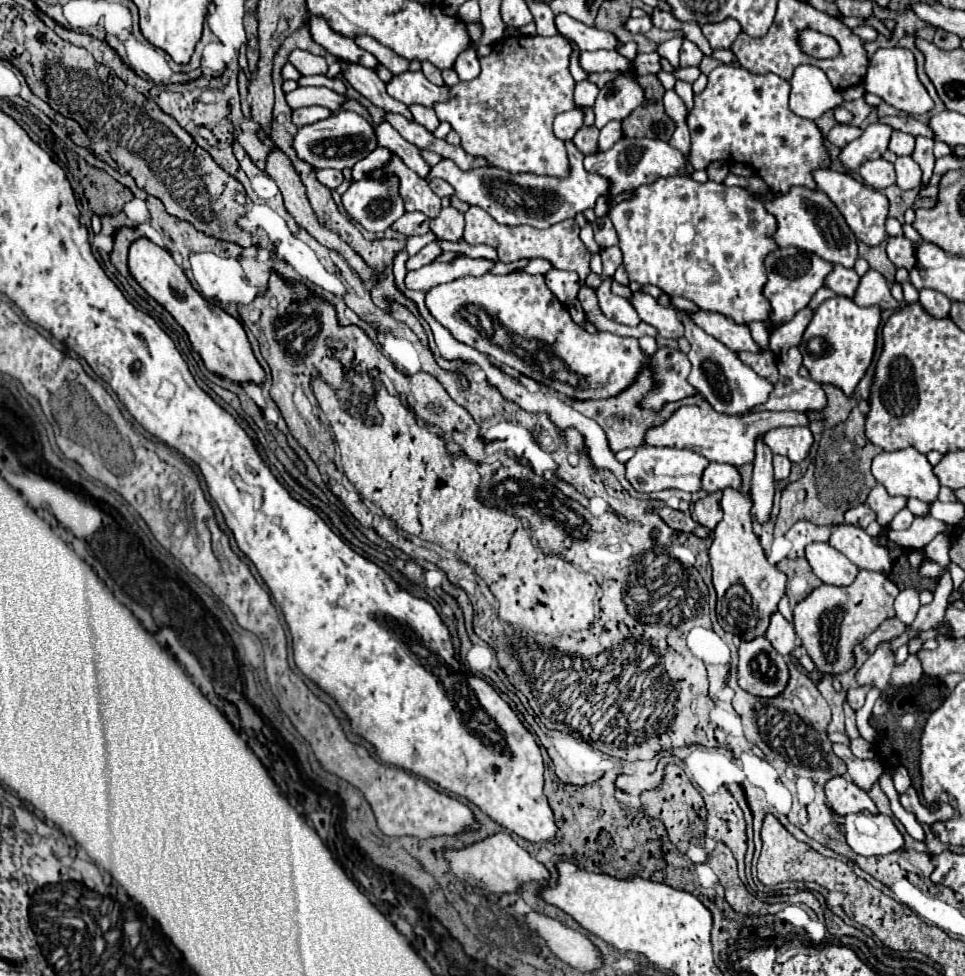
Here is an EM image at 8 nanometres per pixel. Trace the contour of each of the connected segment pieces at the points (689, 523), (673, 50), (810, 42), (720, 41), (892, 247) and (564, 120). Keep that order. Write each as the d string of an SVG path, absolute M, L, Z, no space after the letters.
M662 507L660 509L660 517L664 519L664 523L676 531L684 531L684 533L694 533L698 537L708 537L708 529L704 529L700 523L696 523L690 513L682 513L682 511L674 511L670 507Z
M684 35L672 37L672 39L664 41L664 43L658 47L658 53L660 53L660 55L664 55L672 65L678 65L678 55L680 55L682 41L684 41Z
M806 29L798 33L798 45L802 47L802 51L810 57L816 59L832 59L840 53L838 41L834 37L828 37L824 33L818 33L814 29Z
M724 19L722 23L706 23L702 25L702 33L712 45L712 49L730 49L734 39L740 33L740 23L736 19Z
M890 237L886 251L896 267L914 267L914 243L906 237Z
M574 107L566 113L560 113L554 121L554 135L562 141L568 141L572 139L578 129L584 125L584 111L580 107Z

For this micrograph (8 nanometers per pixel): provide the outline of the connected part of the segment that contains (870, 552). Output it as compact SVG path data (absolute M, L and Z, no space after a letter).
M834 525L830 545L846 555L858 569L870 569L878 573L892 571L892 559L888 547L872 539L864 529L856 525Z

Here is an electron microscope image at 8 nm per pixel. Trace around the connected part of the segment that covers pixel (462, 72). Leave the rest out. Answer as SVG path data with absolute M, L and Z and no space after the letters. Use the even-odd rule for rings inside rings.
M468 47L468 51L464 51L464 53L456 59L454 69L456 69L456 73L458 73L458 77L460 77L462 81L470 81L470 79L478 77L478 73L480 73L480 63L478 63L478 59L476 59L474 47Z

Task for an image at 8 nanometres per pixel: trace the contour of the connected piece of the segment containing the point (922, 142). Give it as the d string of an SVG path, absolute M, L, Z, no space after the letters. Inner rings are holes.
M916 137L916 151L912 155L912 159L920 165L920 169L924 171L924 177L922 177L922 187L924 189L932 177L932 169L934 169L934 153L932 153L932 147L934 147L934 141L928 139L928 137Z

